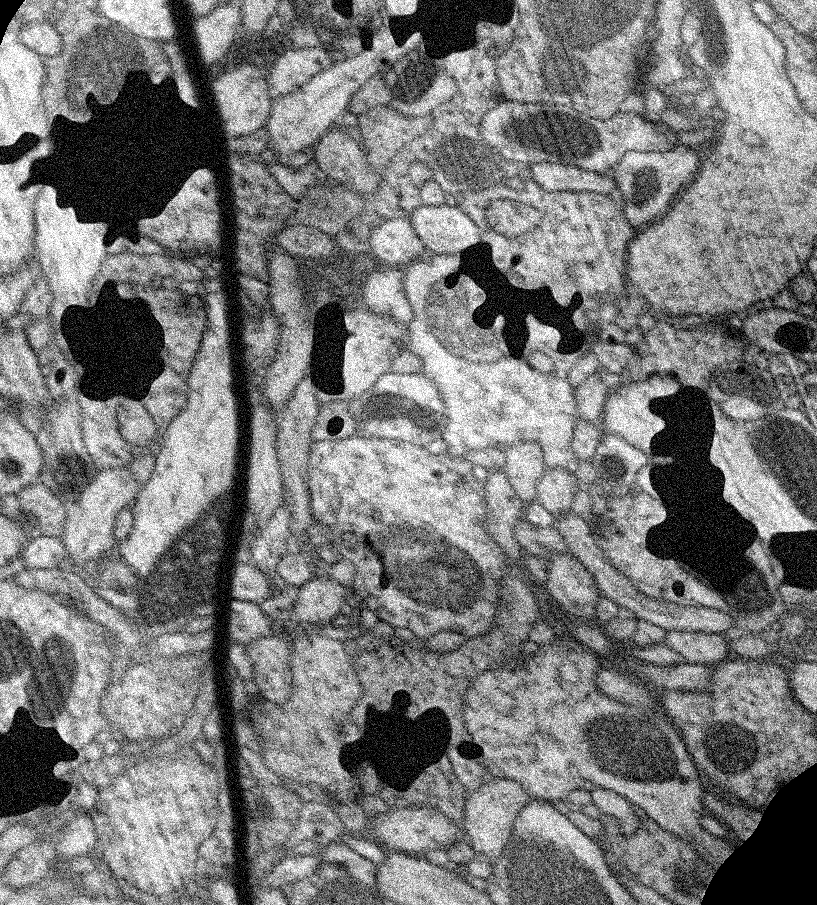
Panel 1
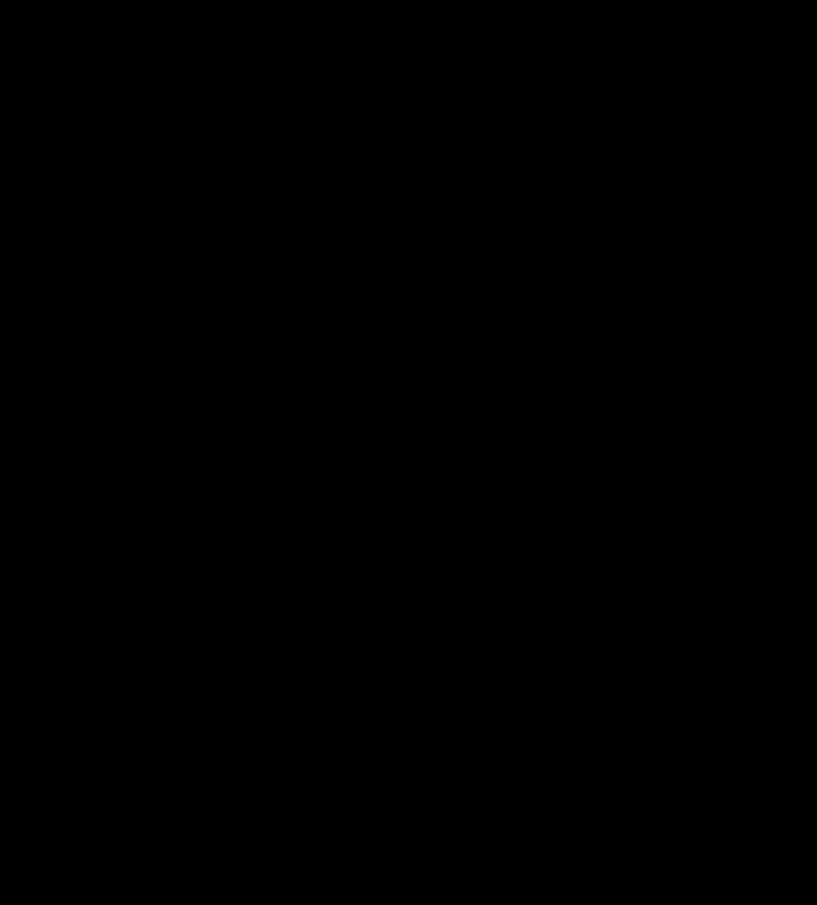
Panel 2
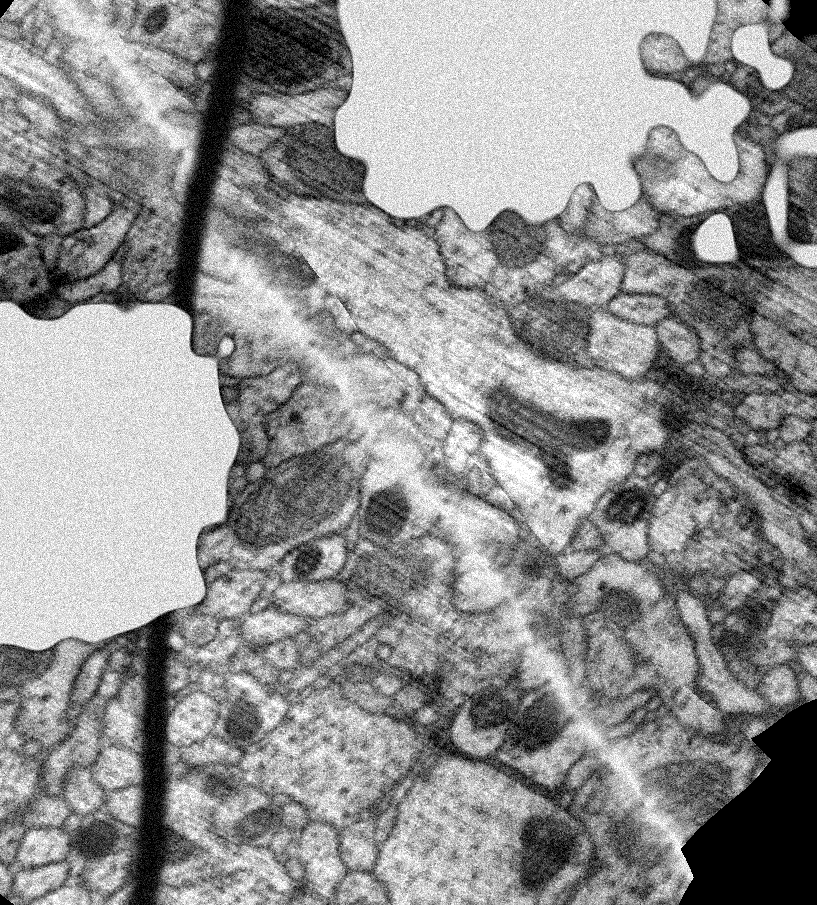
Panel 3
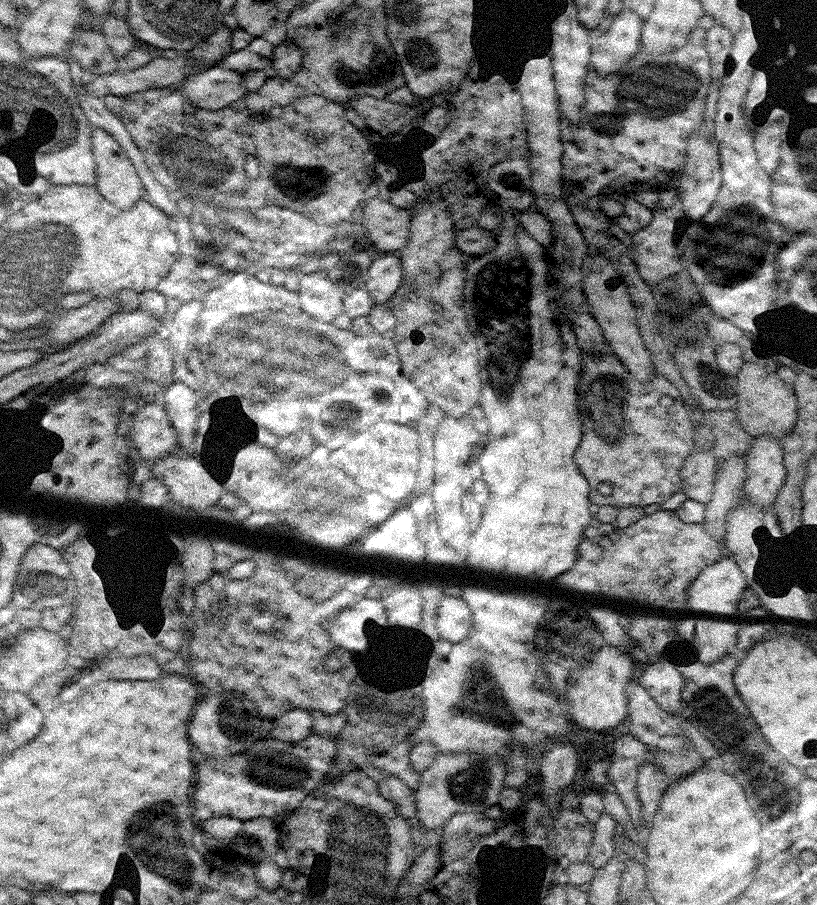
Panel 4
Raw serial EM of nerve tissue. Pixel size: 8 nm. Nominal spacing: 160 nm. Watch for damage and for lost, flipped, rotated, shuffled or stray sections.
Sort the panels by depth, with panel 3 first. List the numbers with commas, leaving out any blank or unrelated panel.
3, 4, 1

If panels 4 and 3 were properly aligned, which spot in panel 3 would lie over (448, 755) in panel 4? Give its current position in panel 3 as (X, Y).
(591, 496)

